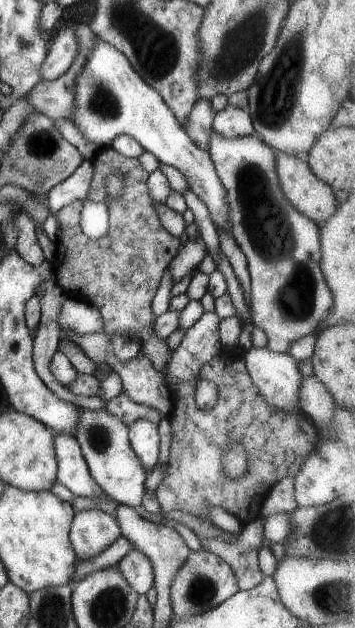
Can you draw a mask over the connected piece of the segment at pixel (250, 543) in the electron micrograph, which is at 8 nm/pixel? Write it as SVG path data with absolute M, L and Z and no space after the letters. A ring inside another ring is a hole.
M259 517L248 521L244 526L235 543L198 537L206 550L217 554L231 565L239 590L257 587L265 576L259 568L259 548L262 547L264 523Z

